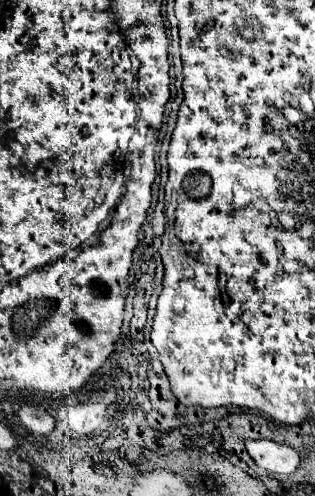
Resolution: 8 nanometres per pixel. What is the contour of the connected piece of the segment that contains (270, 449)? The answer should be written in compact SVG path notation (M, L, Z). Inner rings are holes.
M249 440L247 452L257 466L275 474L291 474L299 466L299 454L291 446L273 440Z

